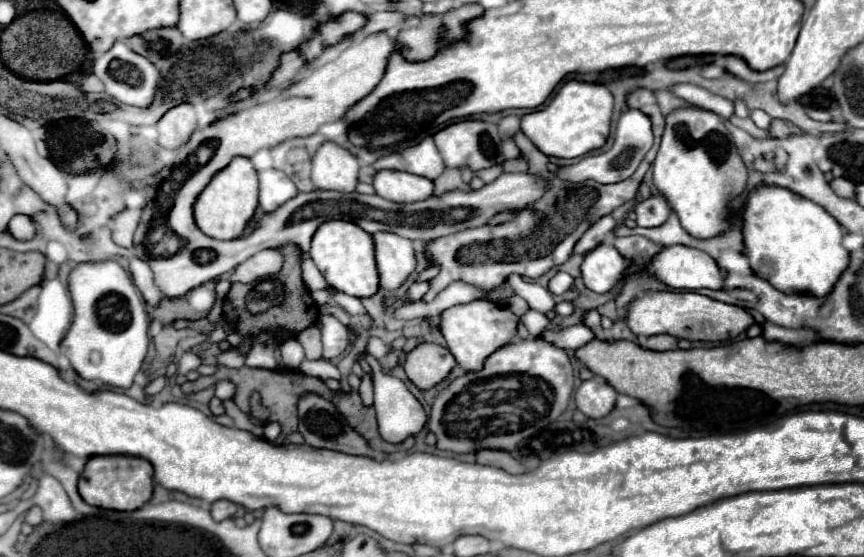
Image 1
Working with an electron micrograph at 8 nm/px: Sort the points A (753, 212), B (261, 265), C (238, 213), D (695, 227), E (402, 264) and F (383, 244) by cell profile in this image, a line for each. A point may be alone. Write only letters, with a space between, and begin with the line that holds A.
A
B
C
D
E F

